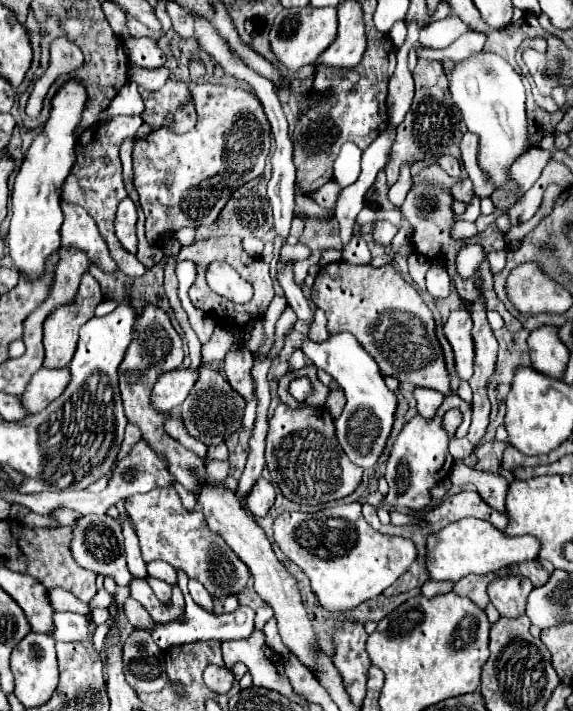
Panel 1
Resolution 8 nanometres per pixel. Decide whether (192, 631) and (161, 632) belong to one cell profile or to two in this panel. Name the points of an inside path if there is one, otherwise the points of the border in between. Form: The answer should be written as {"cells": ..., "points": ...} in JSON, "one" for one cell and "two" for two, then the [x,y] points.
{"cells":"one","points":[[177,632]]}

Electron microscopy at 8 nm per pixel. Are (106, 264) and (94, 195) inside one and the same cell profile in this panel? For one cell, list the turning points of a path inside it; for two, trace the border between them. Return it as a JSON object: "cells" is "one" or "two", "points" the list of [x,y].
{"cells":"two","points":[[63,200],[66,203],[82,207],[94,219],[100,230],[100,235],[102,235],[107,243],[110,255],[116,262],[117,269]]}

